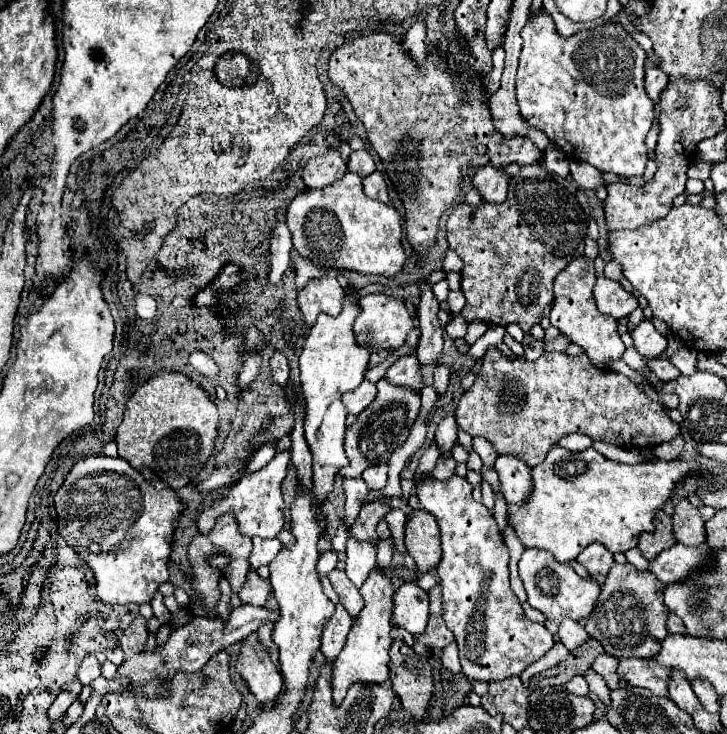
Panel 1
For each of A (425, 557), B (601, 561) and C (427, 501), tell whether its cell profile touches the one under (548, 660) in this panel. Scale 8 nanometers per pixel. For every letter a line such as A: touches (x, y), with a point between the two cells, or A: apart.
A: apart
B: apart
C: touches (536, 660)

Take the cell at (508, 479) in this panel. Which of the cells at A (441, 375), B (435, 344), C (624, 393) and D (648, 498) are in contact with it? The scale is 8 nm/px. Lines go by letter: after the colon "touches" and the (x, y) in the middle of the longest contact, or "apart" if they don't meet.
A: apart
B: apart
C: touches (517, 457)
D: touches (529, 494)

